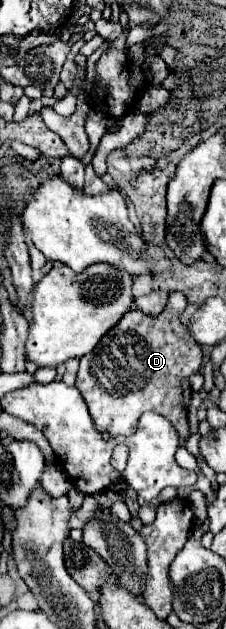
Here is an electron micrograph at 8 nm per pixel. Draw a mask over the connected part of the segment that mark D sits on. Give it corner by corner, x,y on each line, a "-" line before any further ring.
173,292
159,316
129,310
121,322
101,338
93,352
81,358
75,386
83,394
99,432
109,432
111,436
131,436
139,416
153,410
171,420
181,440
189,438
191,432
185,400
191,392
189,376
201,368
201,348
179,322
185,306
185,296

